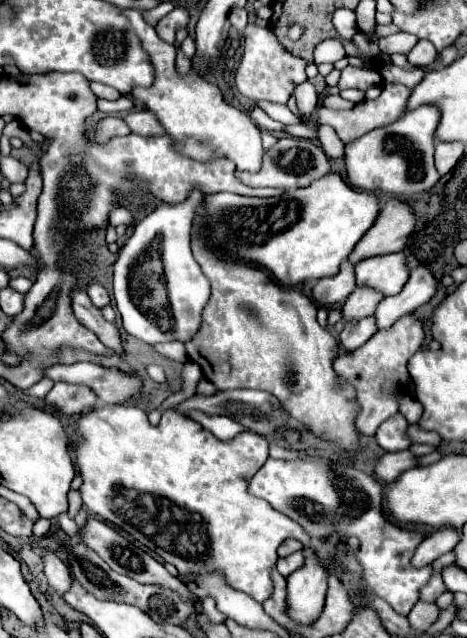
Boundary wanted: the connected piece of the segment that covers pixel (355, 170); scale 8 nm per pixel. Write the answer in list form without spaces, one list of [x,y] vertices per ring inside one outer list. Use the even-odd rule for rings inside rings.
[[[420,105],[414,111],[404,113],[398,121],[378,127],[358,141],[346,145],[350,185],[362,191],[392,191],[402,199],[412,199],[416,193],[434,187],[434,183],[440,179],[440,173],[434,167],[434,133],[438,123],[440,109],[436,105]],[[404,143],[408,143],[408,147]]]

